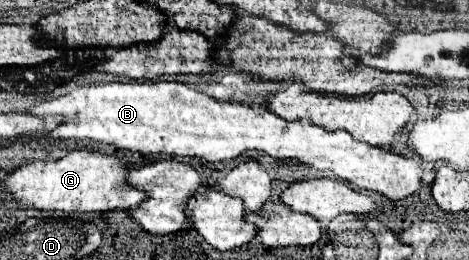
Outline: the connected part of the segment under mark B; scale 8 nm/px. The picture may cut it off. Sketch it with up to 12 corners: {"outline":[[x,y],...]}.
{"outline":[[109,82],[33,104],[23,144],[93,140],[227,162],[301,160],[401,200],[413,158],[187,84]]}

